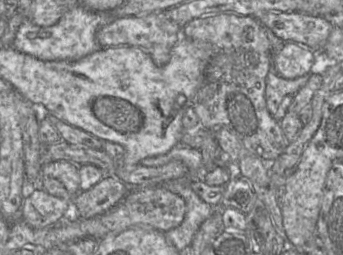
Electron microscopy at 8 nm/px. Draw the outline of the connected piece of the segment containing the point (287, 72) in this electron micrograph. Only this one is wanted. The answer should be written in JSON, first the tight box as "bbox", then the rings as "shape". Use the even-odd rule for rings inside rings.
{"bbox":[274,41,316,79],"shape":[[[287,41],[274,54],[274,66],[281,77],[295,79],[311,73],[316,54],[315,50]]]}

